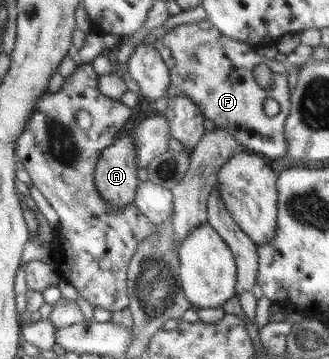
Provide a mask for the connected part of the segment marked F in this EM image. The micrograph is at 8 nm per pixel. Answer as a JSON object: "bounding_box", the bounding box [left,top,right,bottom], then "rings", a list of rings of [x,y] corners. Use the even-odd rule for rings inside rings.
{"bounding_box":[152,19,291,160],"rings":[[[208,19],[176,25],[152,46],[160,53],[170,73],[170,87],[166,91],[169,98],[175,95],[189,97],[202,109],[206,120],[231,133],[241,150],[271,160],[285,157],[284,126],[291,110],[287,81],[289,66],[286,63],[258,55],[256,47],[219,33]],[[262,64],[274,74],[273,85],[269,89],[260,88],[253,77],[254,67]],[[268,97],[280,105],[279,114],[273,117],[264,113],[263,105]]]}

